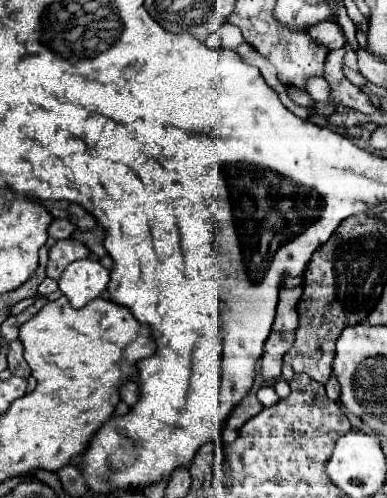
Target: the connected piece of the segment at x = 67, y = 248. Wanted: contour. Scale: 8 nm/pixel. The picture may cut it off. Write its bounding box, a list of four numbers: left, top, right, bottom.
[47,238,89,280]

